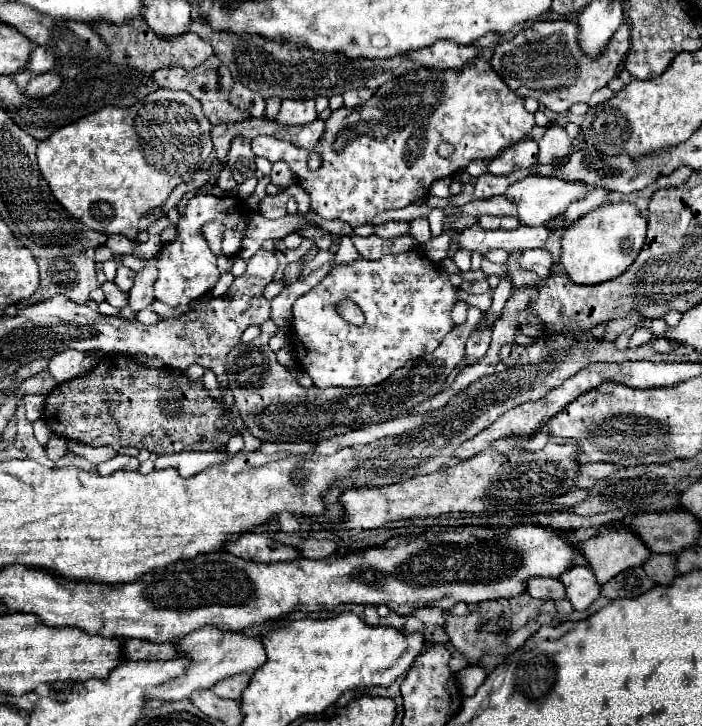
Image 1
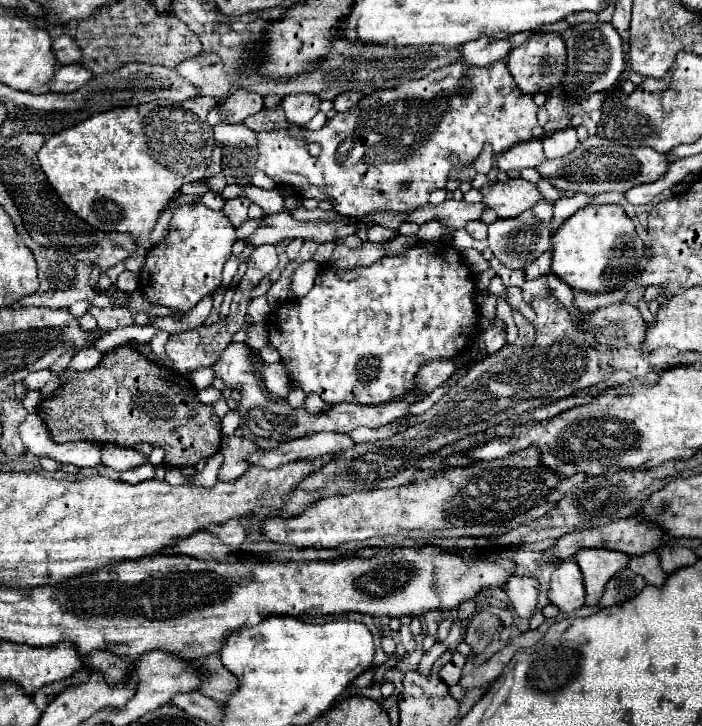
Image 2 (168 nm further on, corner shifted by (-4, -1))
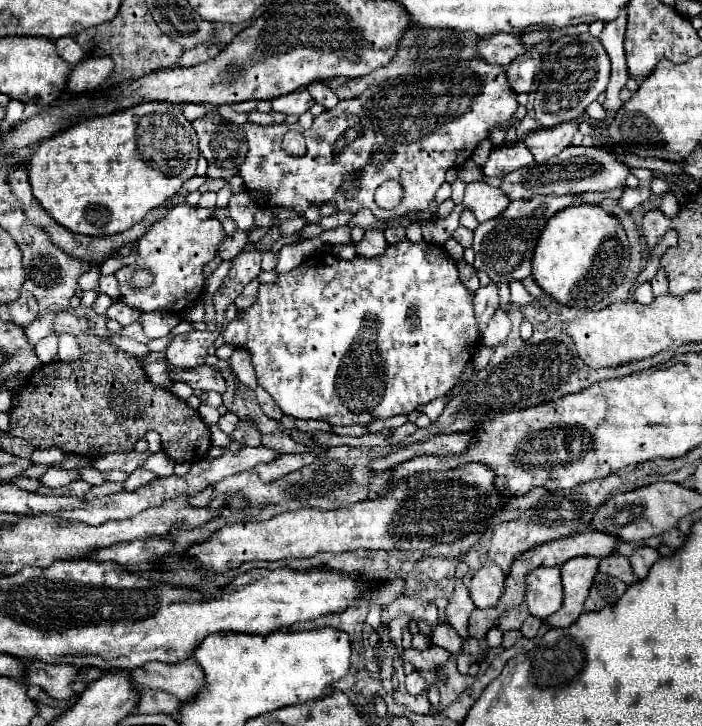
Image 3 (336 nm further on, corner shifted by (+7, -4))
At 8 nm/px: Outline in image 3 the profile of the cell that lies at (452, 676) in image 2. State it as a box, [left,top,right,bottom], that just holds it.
[406,672,426,696]

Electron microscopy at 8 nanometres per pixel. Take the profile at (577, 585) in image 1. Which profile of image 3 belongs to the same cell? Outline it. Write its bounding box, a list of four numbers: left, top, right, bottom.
[526,568,562,620]

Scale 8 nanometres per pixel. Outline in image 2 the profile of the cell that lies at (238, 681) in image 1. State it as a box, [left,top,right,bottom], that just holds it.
[195,655,239,703]

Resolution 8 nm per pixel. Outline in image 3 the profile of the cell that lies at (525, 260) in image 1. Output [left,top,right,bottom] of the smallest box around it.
[474,282,500,332]

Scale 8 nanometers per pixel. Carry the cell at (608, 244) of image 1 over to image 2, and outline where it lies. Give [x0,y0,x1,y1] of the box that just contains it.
[551,205,645,293]

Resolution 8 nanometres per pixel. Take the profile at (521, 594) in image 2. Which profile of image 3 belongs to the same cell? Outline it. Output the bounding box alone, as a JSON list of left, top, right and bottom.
[470,564,506,608]

